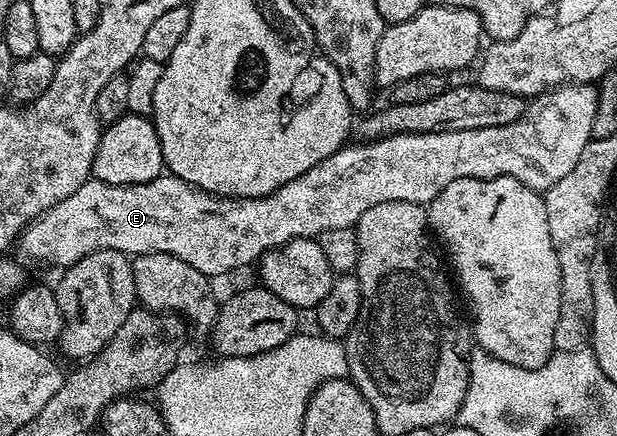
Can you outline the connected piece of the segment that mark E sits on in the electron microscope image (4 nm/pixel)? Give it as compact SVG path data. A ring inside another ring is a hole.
M567 83L558 86L557 89L551 89L549 93L538 94L537 97L529 102L526 113L516 119L515 122L508 123L506 126L480 127L478 130L466 131L436 131L435 133L426 134L392 134L390 137L381 137L378 140L367 140L365 143L361 143L362 145L349 144L347 147L337 149L328 159L316 163L316 167L304 171L304 175L300 175L296 179L284 183L284 187L272 191L267 197L240 197L237 199L232 197L215 197L214 194L206 193L202 189L196 189L193 185L190 185L186 181L181 181L180 178L173 175L163 175L152 179L148 183L140 183L139 185L109 185L103 181L91 179L84 182L80 187L76 187L76 191L72 191L72 195L60 199L60 203L56 203L46 213L40 214L35 221L30 222L22 230L16 242L16 249L19 249L24 256L31 257L34 261L47 261L50 265L62 265L61 267L74 265L80 259L84 259L101 249L111 249L117 253L125 253L127 255L167 253L176 259L184 259L184 263L188 263L188 267L196 267L196 271L200 271L204 276L217 279L217 277L224 276L225 273L232 272L233 269L242 269L245 265L250 264L250 266L253 266L261 258L262 254L267 253L269 249L278 249L284 243L293 241L296 237L312 237L317 239L325 229L349 229L357 226L360 215L364 215L364 211L368 211L368 207L376 207L376 203L407 201L408 203L425 206L427 203L433 201L436 195L440 195L440 191L444 191L444 187L448 187L448 183L456 183L456 179L468 179L469 177L481 177L483 179L488 177L511 177L520 183L524 183L524 187L528 187L529 189L539 191L548 190L556 183L560 183L560 179L564 179L564 175L568 175L568 171L572 171L572 167L574 166L573 161L580 155L580 151L584 151L586 144L591 141L592 123L596 119L597 106L598 89L593 84Z

